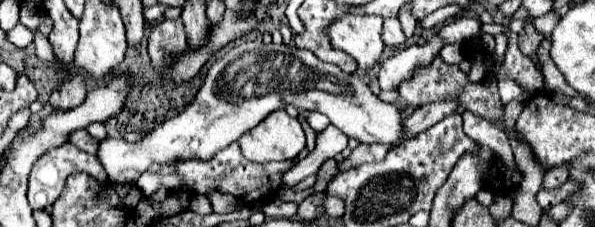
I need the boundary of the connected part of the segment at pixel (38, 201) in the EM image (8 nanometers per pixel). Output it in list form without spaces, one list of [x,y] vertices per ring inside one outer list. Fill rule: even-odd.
[[[66,143],[62,145],[60,149],[52,149],[48,151],[44,157],[40,157],[34,167],[32,167],[32,173],[30,173],[30,183],[28,183],[28,201],[30,201],[30,207],[32,209],[46,209],[50,207],[62,193],[64,189],[64,181],[68,175],[76,173],[76,171],[86,171],[88,175],[92,175],[94,179],[98,179],[100,183],[106,183],[108,177],[102,169],[102,165],[98,163],[98,159],[94,155],[88,155],[84,151],[80,151],[76,145],[72,143]]]

